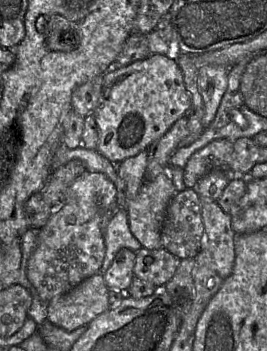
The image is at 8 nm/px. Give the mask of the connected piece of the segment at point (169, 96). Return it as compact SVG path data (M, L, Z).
M152 54L103 74L101 102L93 115L99 128L97 150L114 164L137 155L164 135L192 107L183 74L176 61Z

